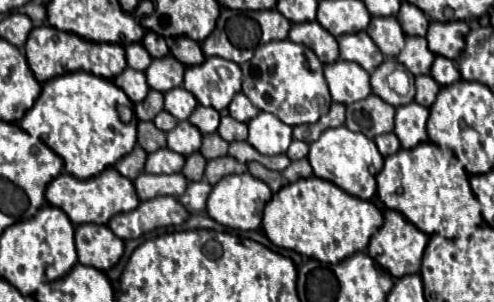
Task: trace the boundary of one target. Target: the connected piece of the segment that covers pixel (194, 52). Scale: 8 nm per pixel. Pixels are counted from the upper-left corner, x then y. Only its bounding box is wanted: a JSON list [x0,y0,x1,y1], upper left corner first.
[171,37,205,65]

